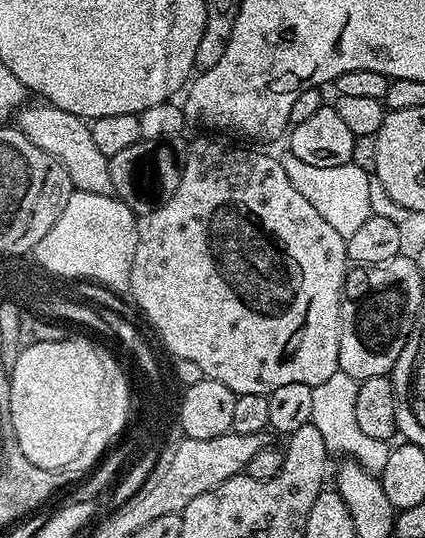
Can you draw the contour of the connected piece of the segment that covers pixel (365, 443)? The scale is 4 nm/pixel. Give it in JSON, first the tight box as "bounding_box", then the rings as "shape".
{"bounding_box":[311,370,392,475],"shape":[[[338,370],[323,382],[313,387],[311,400],[312,424],[322,433],[323,442],[327,446],[330,455],[337,453],[345,454],[352,461],[360,464],[372,474],[380,475],[392,447],[387,440],[375,440],[374,437],[366,436],[359,429],[355,415],[355,397],[358,396],[358,381]]]}

